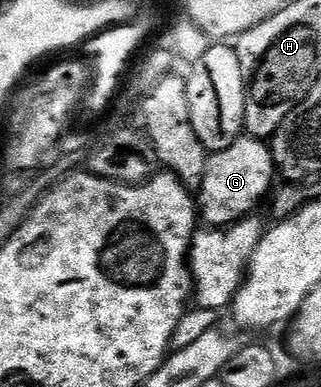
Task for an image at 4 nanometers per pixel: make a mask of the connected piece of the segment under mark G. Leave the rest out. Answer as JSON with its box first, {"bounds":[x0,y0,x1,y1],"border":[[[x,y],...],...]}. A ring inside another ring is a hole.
{"bounds":[199,138,275,228],"border":[[[237,138],[231,148],[216,151],[205,163],[205,175],[199,187],[200,221],[206,227],[216,228],[232,226],[233,223],[250,217],[256,211],[253,209],[264,198],[266,201],[274,185],[273,178],[275,179],[275,167],[272,149],[260,138]]]}

